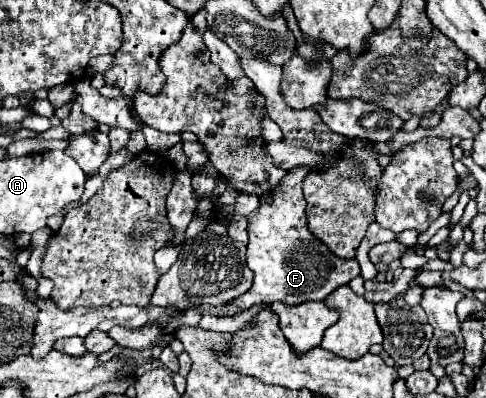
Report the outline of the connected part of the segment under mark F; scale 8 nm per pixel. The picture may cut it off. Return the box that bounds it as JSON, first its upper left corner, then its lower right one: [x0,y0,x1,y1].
[200,167,360,315]

